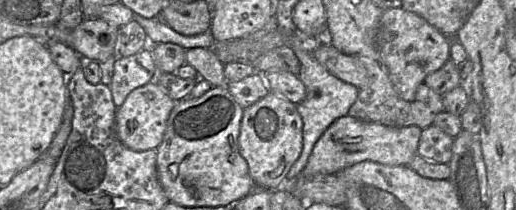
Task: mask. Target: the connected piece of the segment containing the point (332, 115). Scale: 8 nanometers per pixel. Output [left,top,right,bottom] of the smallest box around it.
[282,49,360,187]

